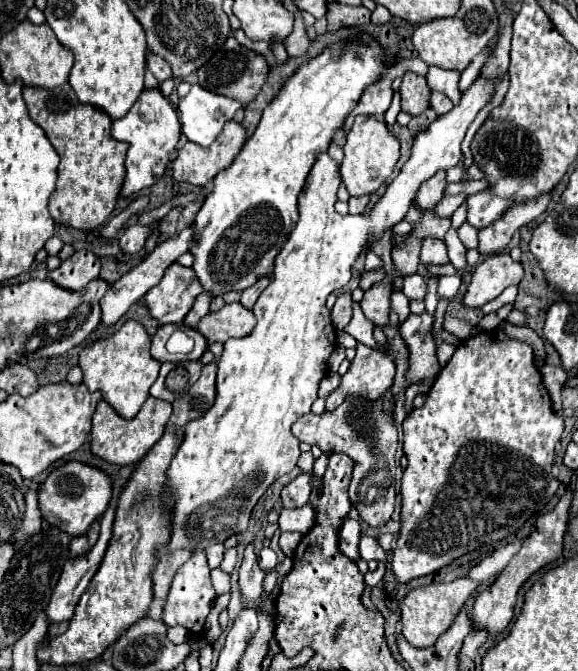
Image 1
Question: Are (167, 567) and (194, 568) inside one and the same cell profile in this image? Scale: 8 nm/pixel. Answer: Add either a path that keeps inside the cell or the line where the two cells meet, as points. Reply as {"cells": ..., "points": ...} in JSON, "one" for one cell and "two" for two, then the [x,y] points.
{"cells":"two","points":[[160,620],[163,614],[163,609],[169,591],[171,590],[171,583],[173,582],[173,579],[175,578],[177,571],[191,558],[192,554]]}

